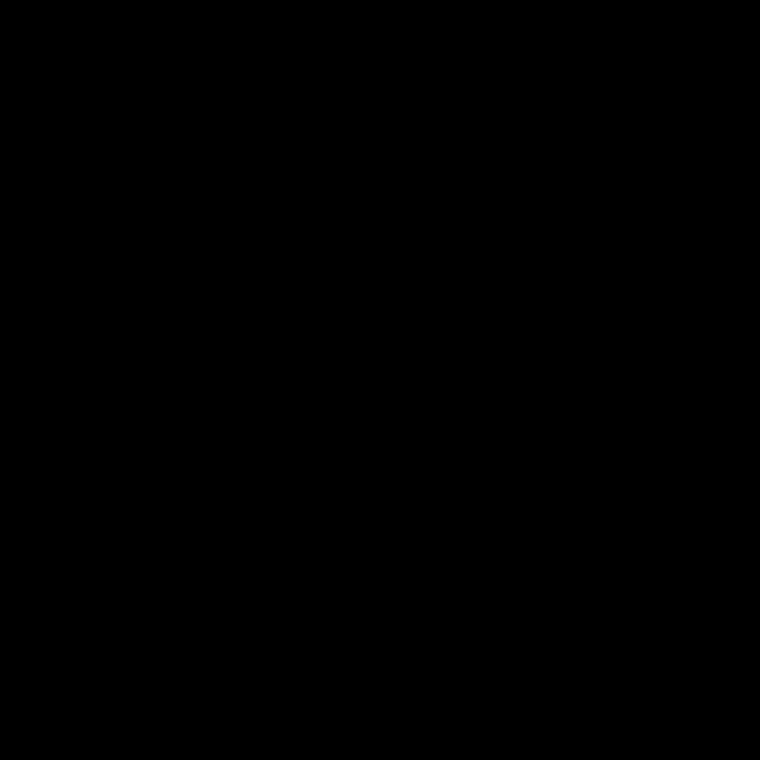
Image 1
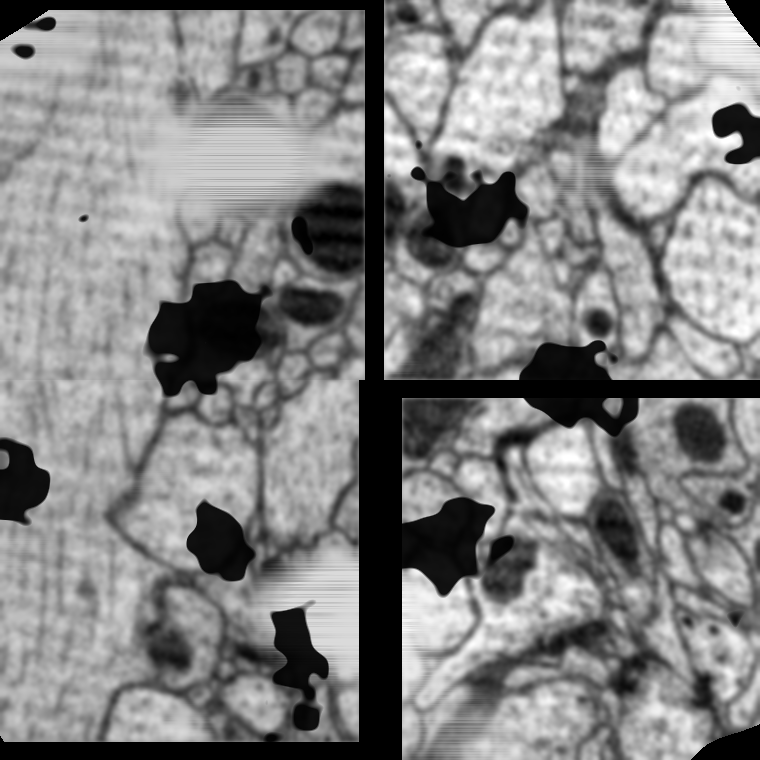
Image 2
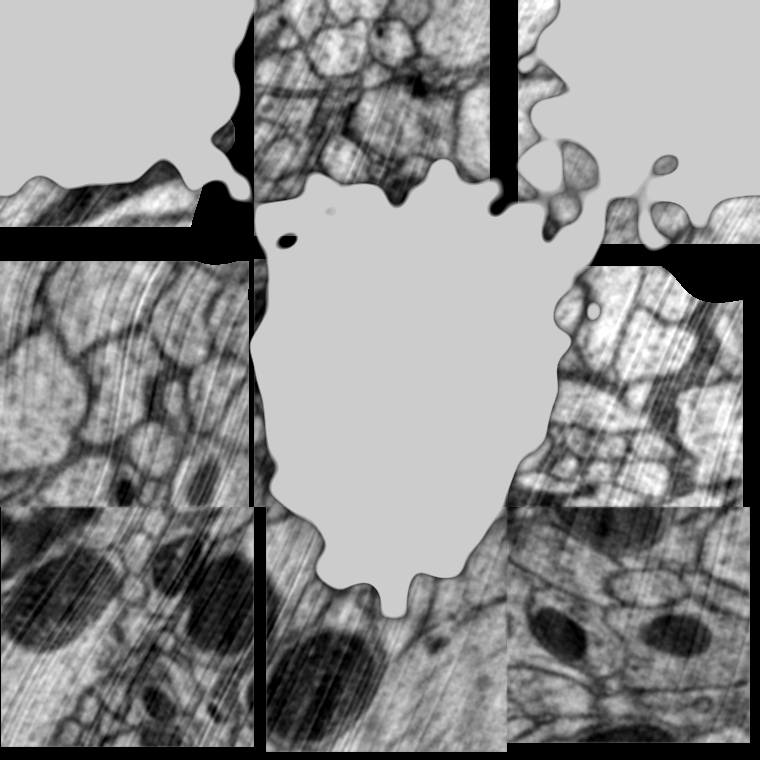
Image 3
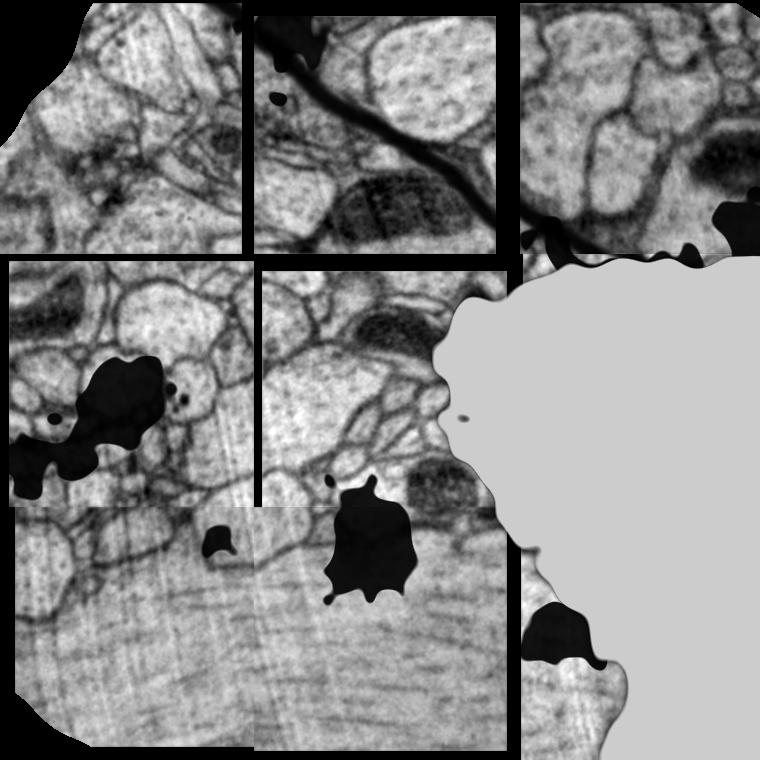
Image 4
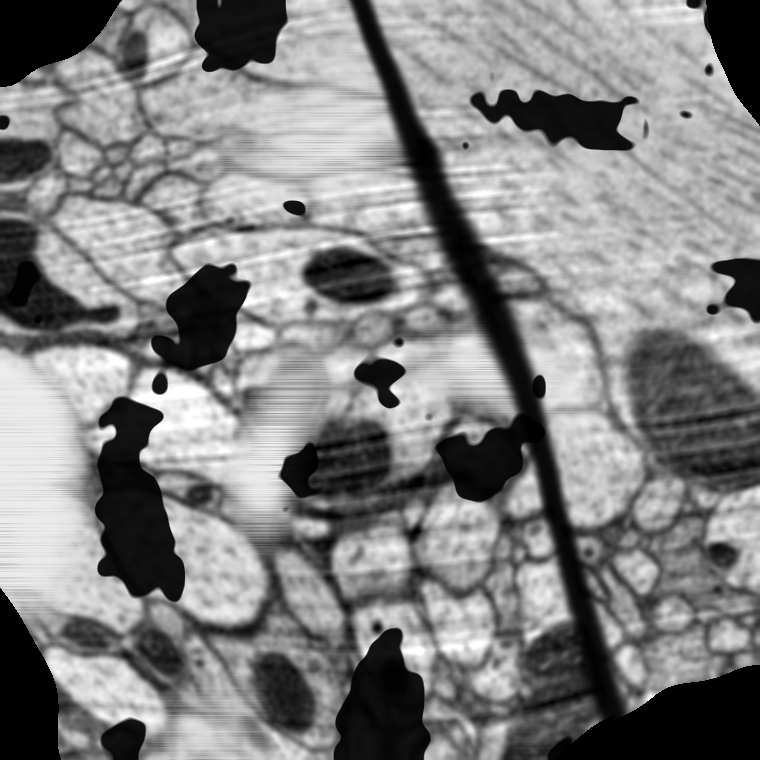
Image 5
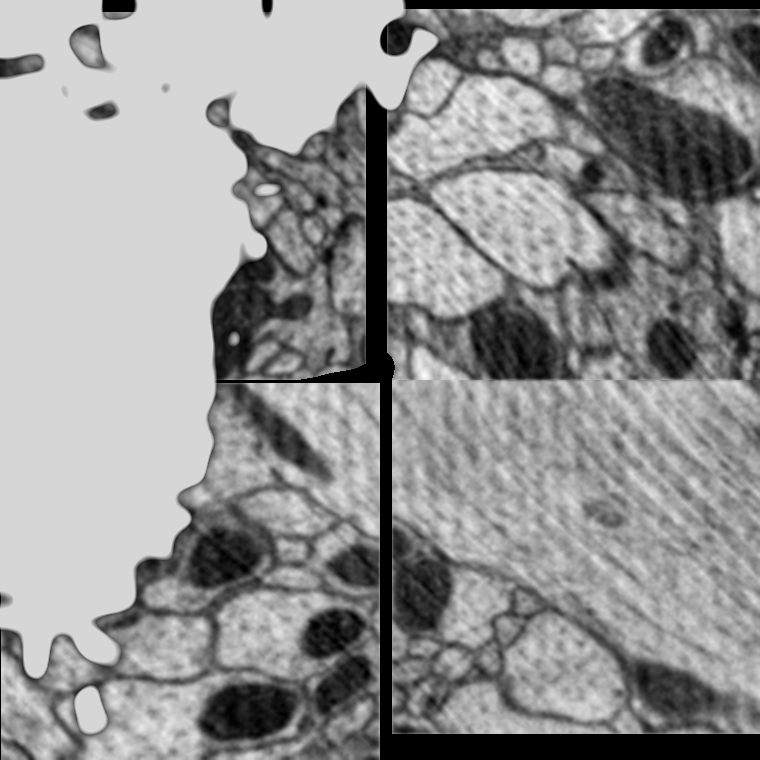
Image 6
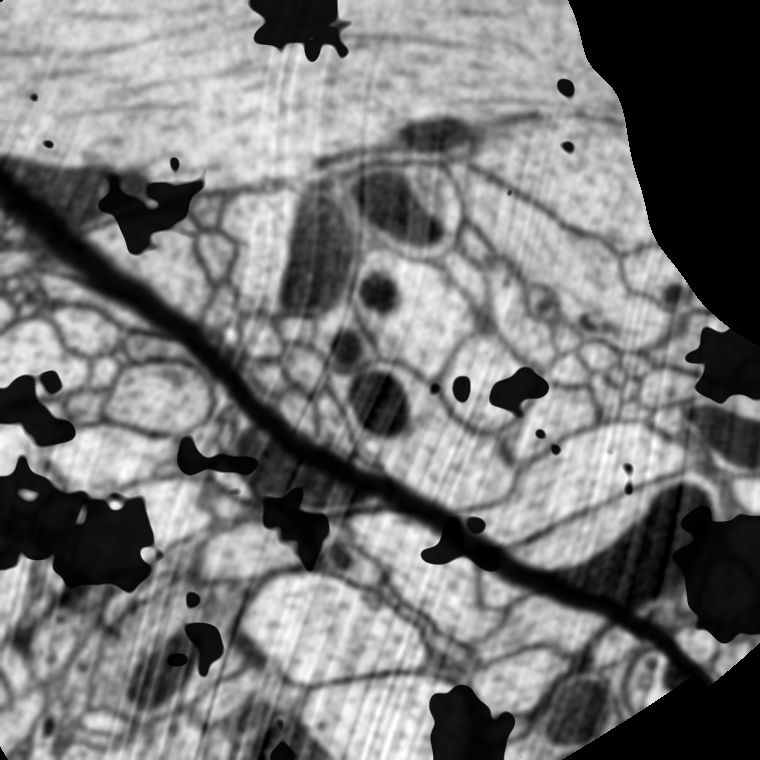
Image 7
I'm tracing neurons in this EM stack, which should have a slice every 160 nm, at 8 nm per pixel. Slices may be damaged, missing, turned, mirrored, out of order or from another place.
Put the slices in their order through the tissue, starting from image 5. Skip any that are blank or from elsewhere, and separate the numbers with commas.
5, 7, 6, 4, 2, 3

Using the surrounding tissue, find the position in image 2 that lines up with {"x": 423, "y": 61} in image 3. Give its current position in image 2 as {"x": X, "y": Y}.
{"x": 292, "y": 519}

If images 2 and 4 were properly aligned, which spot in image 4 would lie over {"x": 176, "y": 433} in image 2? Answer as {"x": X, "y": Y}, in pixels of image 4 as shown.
{"x": 294, "y": 548}

